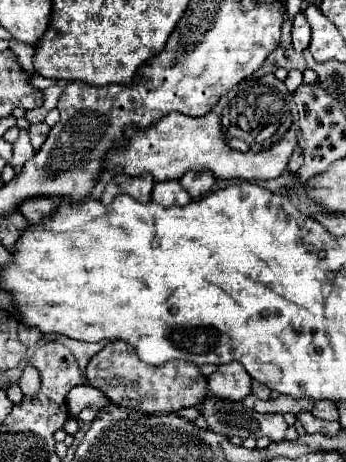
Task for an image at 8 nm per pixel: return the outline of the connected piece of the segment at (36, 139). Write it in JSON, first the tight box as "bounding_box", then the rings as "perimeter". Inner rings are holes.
{"bounding_box":[29,123,49,151],"perimeter":[[[47,123],[31,125],[31,127],[29,127],[29,135],[31,135],[31,145],[33,145],[33,149],[37,151],[37,149],[43,145],[43,141],[47,139],[47,135],[49,135],[49,125],[47,125]]]}

